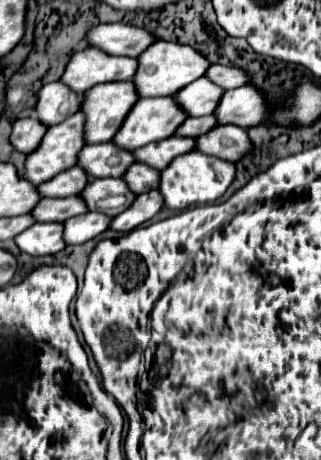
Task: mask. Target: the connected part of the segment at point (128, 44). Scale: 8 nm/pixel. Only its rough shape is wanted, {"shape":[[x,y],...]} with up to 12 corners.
{"shape":[[100,24],[90,46],[138,58],[158,42],[152,30],[130,24]]}

